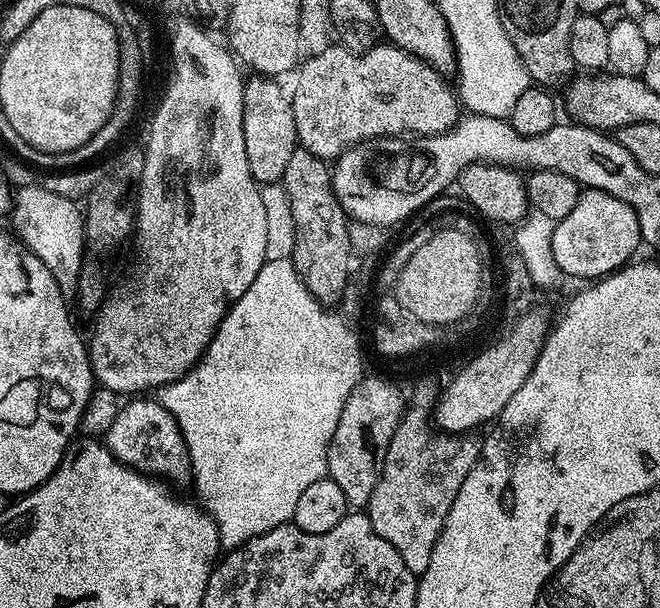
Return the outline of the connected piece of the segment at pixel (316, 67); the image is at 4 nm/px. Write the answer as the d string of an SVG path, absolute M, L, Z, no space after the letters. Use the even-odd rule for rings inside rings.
M336 42L321 53L309 55L307 59L299 65L300 77L296 80L296 89L291 89L290 92L296 139L299 147L323 160L335 161L348 148L382 136L436 136L453 128L462 115L462 105L453 85L451 88L444 81L447 79L435 72L425 60L419 60L414 54L391 42L377 42L364 52L352 52Z

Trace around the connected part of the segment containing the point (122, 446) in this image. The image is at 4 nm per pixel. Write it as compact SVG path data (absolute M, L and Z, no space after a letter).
M132 398L123 405L114 418L110 430L105 432L102 440L108 445L121 464L130 466L136 472L143 472L146 476L159 478L165 482L188 484L192 479L192 463L186 442L182 438L182 430L158 399L142 400L146 398Z

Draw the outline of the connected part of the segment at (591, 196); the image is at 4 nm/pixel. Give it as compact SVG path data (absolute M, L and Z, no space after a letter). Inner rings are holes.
M585 188L578 198L578 206L566 214L566 218L556 221L552 249L554 262L558 262L565 277L573 276L580 282L595 282L601 276L609 276L624 267L637 255L636 247L641 247L638 214L602 190Z

